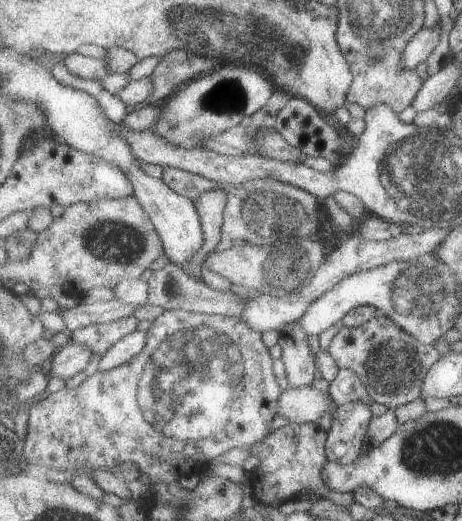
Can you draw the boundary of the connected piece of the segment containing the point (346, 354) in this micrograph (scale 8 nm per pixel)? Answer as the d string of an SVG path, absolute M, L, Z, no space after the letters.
M381 314L362 326L342 325L341 331L333 338L329 351L340 369L354 370L363 378L373 401L397 410L423 398L422 390L426 379L432 367L443 357L443 351L422 342L410 334L409 329L402 328L386 314Z

